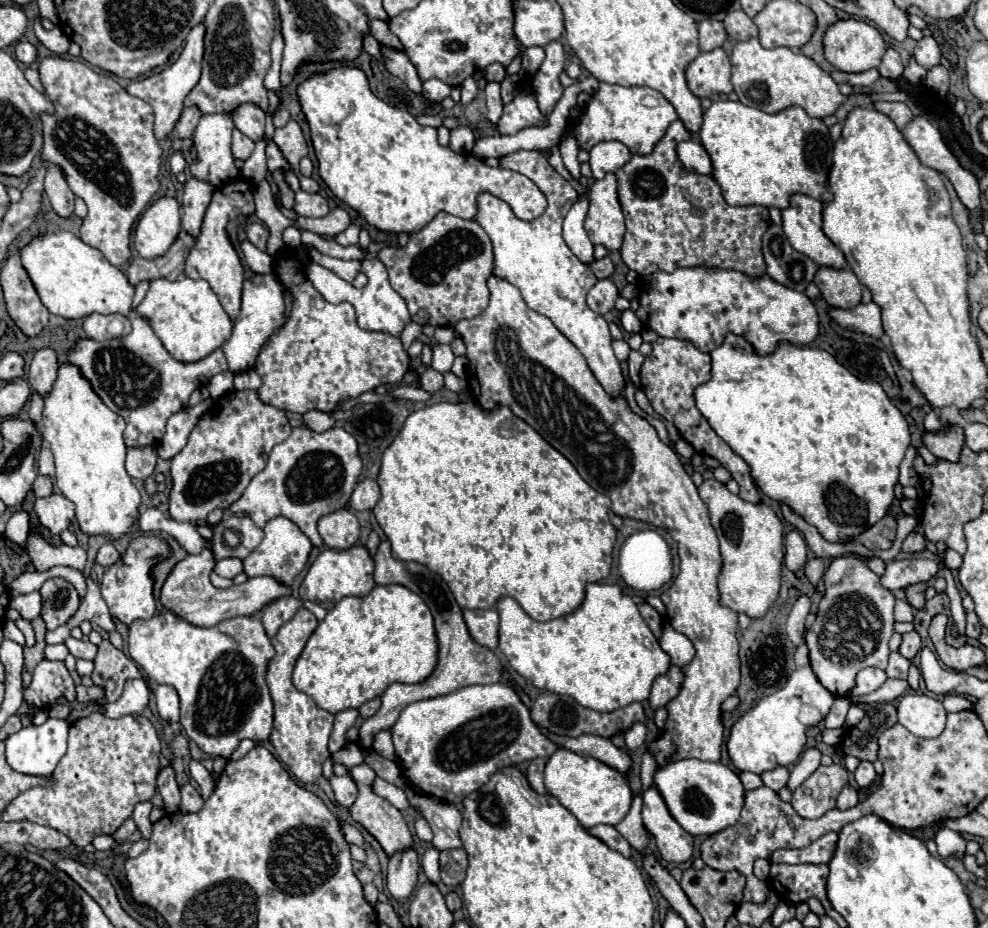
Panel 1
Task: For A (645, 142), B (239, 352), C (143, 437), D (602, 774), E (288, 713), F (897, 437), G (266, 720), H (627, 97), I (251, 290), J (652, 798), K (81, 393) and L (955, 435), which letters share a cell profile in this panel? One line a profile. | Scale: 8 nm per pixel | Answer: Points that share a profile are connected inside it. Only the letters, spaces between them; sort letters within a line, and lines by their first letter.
A H
B I
C
D
E
F
G
J
K
L

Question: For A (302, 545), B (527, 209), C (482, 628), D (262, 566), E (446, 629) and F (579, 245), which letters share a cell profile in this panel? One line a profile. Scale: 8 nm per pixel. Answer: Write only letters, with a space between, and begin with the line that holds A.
A D
B
C
E
F

